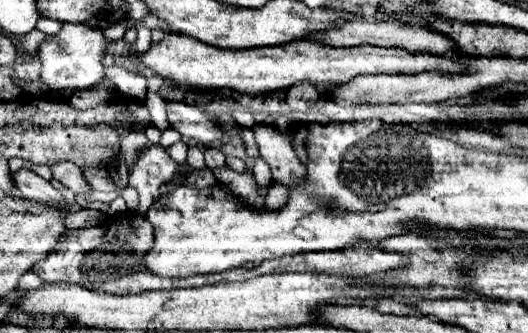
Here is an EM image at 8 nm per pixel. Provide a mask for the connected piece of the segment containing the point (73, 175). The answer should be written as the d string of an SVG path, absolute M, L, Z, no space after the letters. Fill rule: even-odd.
M61 161L61 165L53 165L53 177L61 181L67 189L71 189L75 195L85 195L91 189L83 177L83 171L69 161Z

